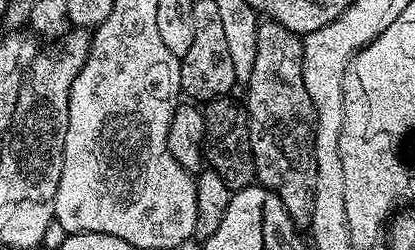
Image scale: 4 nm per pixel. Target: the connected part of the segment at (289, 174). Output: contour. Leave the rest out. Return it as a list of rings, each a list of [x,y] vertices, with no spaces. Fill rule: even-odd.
[[[262,21],[257,27],[255,68],[247,83],[251,152],[255,156],[256,181],[281,201],[284,217],[294,227],[312,223],[317,187],[317,157],[313,154],[315,115],[303,80],[304,67],[304,41],[283,28],[283,24]]]

